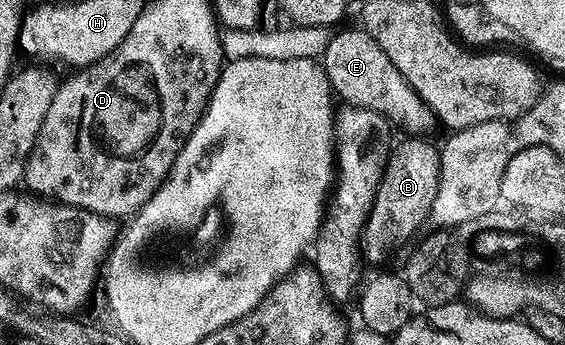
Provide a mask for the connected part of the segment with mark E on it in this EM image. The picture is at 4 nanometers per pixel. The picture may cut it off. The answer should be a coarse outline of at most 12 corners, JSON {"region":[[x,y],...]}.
{"region":[[364,28],[334,33],[323,65],[342,103],[409,136],[439,123]]}

